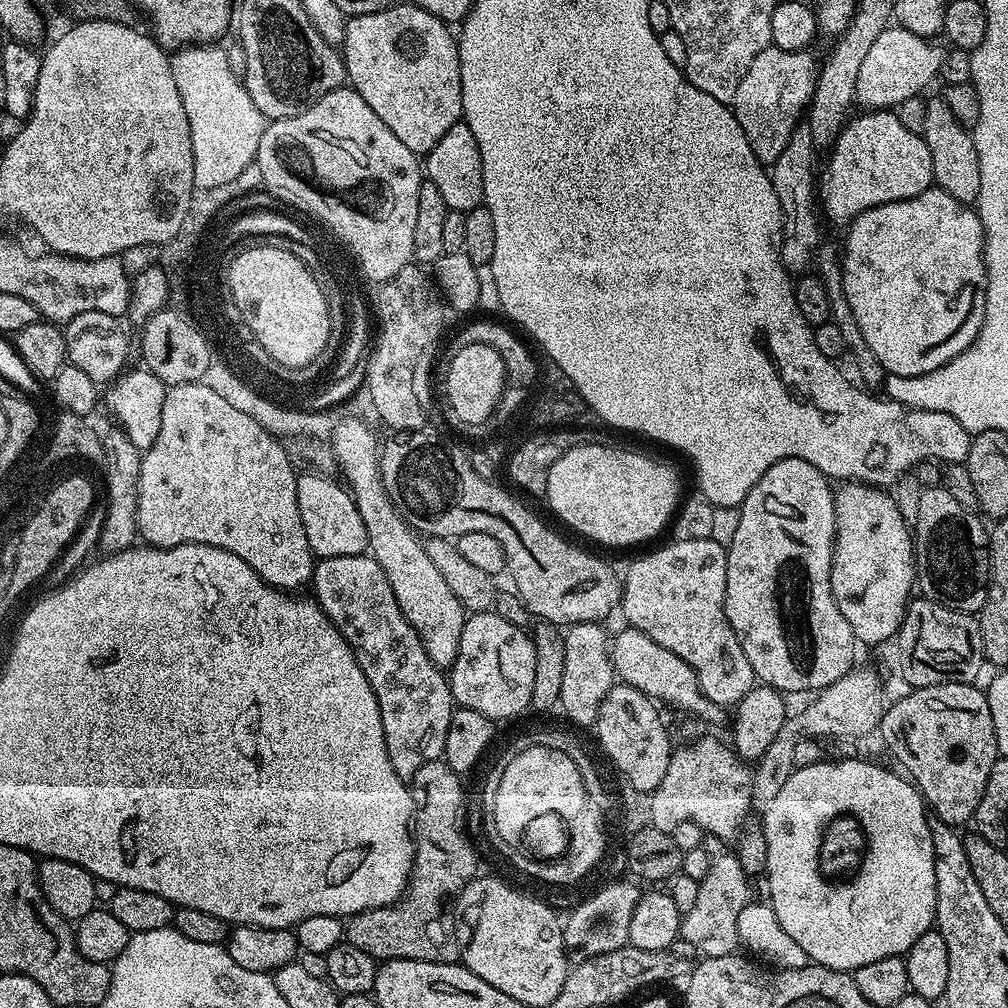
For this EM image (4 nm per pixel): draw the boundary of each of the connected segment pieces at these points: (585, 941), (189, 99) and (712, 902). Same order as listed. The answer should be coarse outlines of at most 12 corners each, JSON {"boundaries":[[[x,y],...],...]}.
{"boundaries":[[[624,879],[567,913],[564,950],[577,961],[628,944],[642,892]],[[223,47],[170,59],[195,140],[196,178],[255,161],[266,118]],[[739,855],[716,856],[679,937],[731,956],[750,903]]]}

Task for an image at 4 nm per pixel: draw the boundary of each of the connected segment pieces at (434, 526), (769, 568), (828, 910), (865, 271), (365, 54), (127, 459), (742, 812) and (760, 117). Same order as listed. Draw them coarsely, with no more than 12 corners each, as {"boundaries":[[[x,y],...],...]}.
{"boundaries":[[[392,432],[380,477],[417,533],[490,534],[529,613],[607,621],[622,580],[465,449]],[[774,462],[726,547],[757,681],[815,693],[858,641],[830,586],[836,497]],[[868,760],[763,805],[769,896],[852,974],[936,923],[920,789]],[[933,186],[847,225],[842,283],[889,376],[978,338],[984,227]],[[414,2],[349,19],[347,83],[410,150],[461,123],[460,46]],[[111,419],[94,427],[108,496],[99,551],[137,543],[141,449]],[[712,736],[673,751],[651,827],[744,824],[753,769]],[[769,46],[730,105],[761,164],[786,150],[818,60]]]}

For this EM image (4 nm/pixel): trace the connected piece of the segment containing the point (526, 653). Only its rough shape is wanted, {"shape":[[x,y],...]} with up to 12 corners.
{"shape":[[495,612],[464,621],[453,701],[494,722],[529,711],[534,642]]}

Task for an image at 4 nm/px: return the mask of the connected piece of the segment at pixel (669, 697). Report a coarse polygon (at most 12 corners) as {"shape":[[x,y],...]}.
{"shape":[[637,628],[611,637],[613,673],[653,702],[725,723],[694,670]]}

